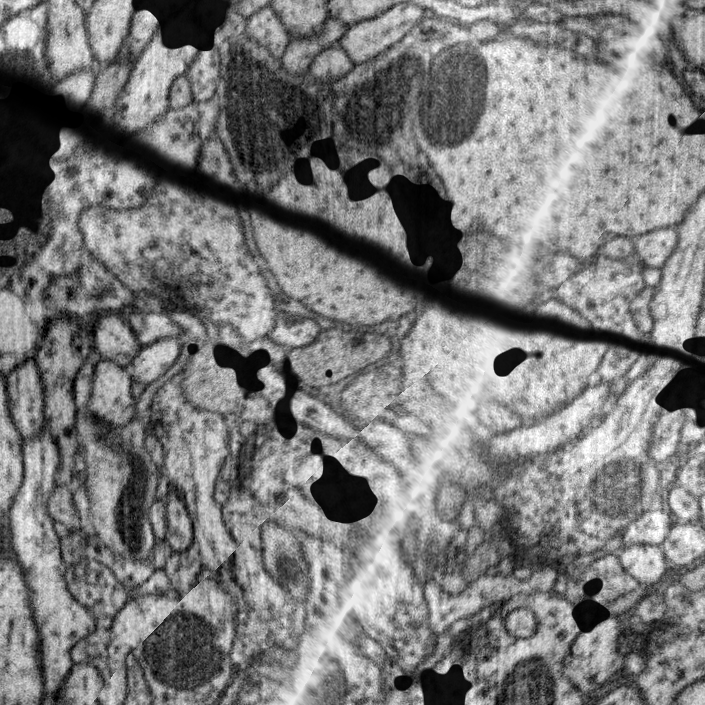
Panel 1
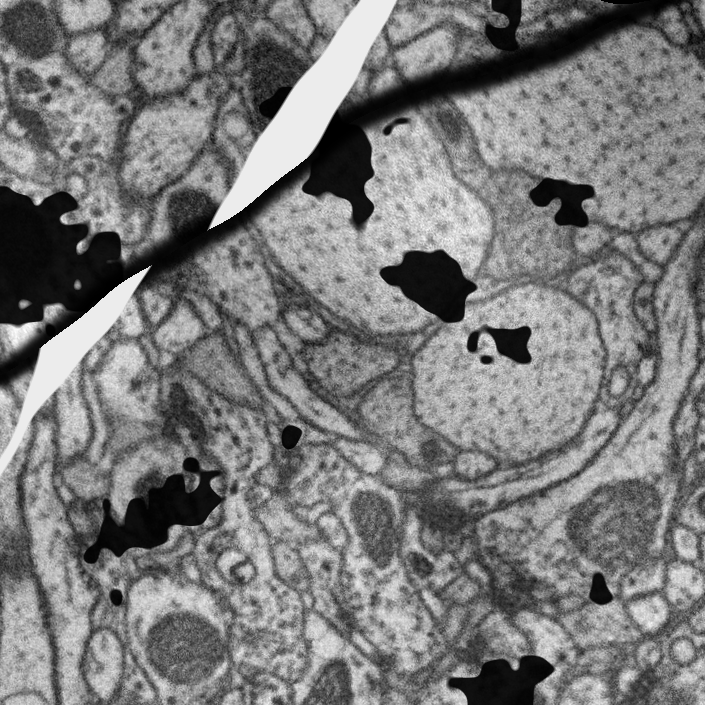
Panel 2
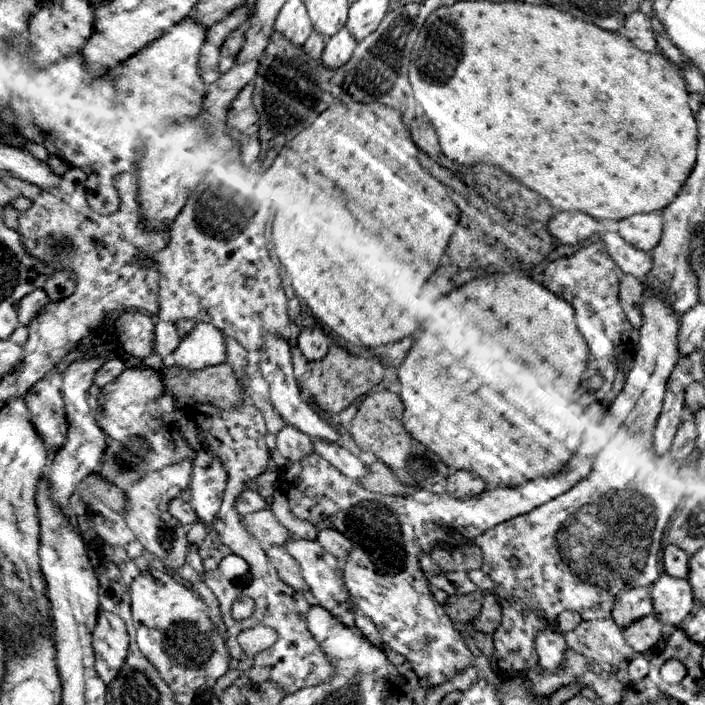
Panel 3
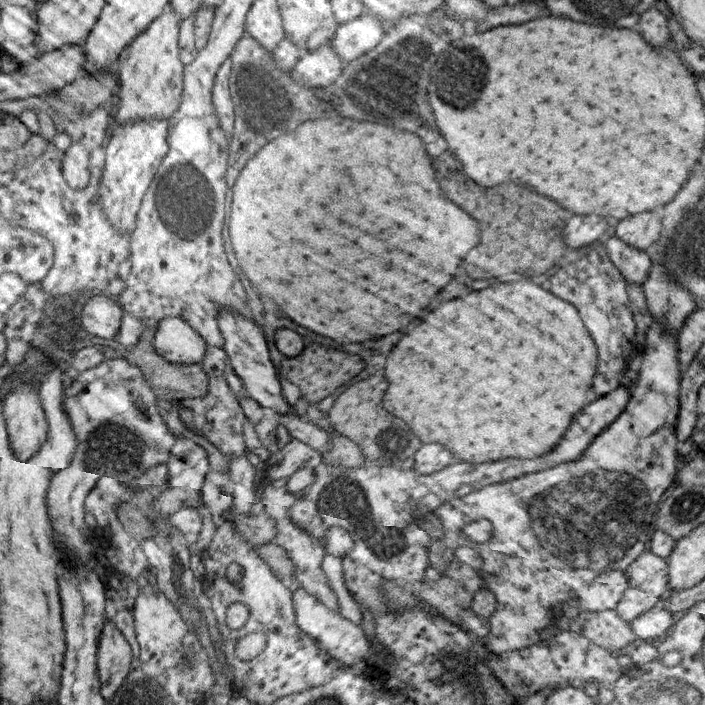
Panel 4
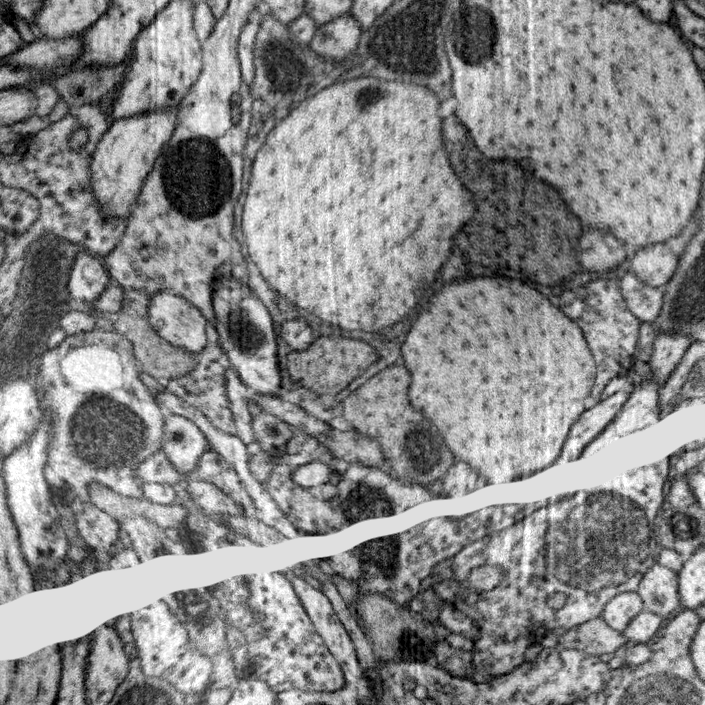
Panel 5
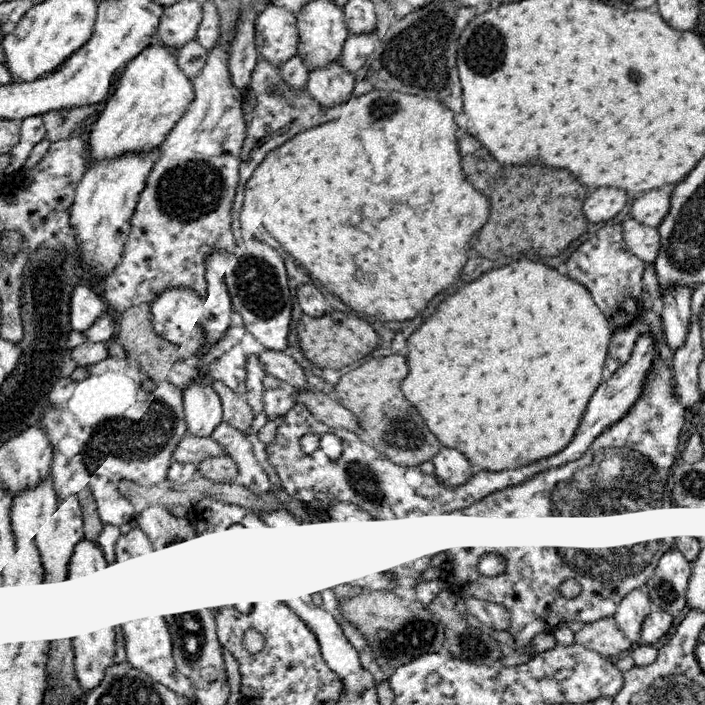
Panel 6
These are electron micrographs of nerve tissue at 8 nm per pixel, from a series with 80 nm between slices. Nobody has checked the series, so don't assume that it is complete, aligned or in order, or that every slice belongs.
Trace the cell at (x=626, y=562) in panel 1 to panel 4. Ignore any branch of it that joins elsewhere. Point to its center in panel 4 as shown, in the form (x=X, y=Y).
(x=657, y=622)

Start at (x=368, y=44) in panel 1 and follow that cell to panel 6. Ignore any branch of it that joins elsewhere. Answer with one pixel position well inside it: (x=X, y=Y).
(x=357, y=49)

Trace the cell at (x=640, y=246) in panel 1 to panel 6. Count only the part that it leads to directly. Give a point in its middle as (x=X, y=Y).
(x=650, y=210)

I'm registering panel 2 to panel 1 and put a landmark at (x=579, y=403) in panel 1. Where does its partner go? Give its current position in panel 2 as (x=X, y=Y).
(x=573, y=437)

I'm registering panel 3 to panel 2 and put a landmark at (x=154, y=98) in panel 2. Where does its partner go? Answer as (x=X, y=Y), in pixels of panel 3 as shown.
(x=152, y=109)

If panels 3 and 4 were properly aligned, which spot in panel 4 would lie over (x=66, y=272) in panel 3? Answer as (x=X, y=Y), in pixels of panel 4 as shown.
(x=40, y=251)

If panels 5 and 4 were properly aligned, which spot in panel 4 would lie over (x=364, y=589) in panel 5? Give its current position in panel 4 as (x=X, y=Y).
(x=368, y=571)

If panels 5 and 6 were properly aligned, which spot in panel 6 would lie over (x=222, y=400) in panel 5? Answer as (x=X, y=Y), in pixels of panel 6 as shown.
(x=242, y=367)

